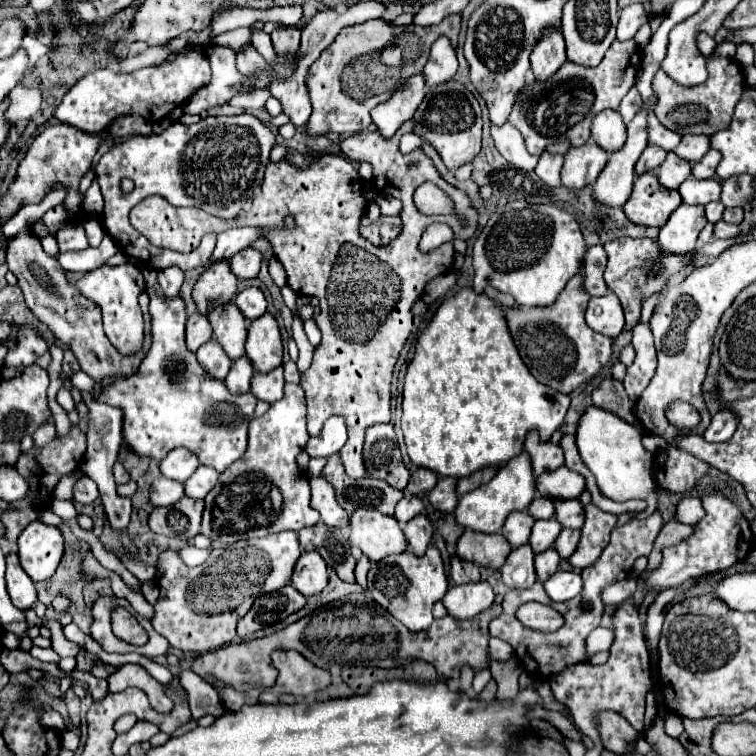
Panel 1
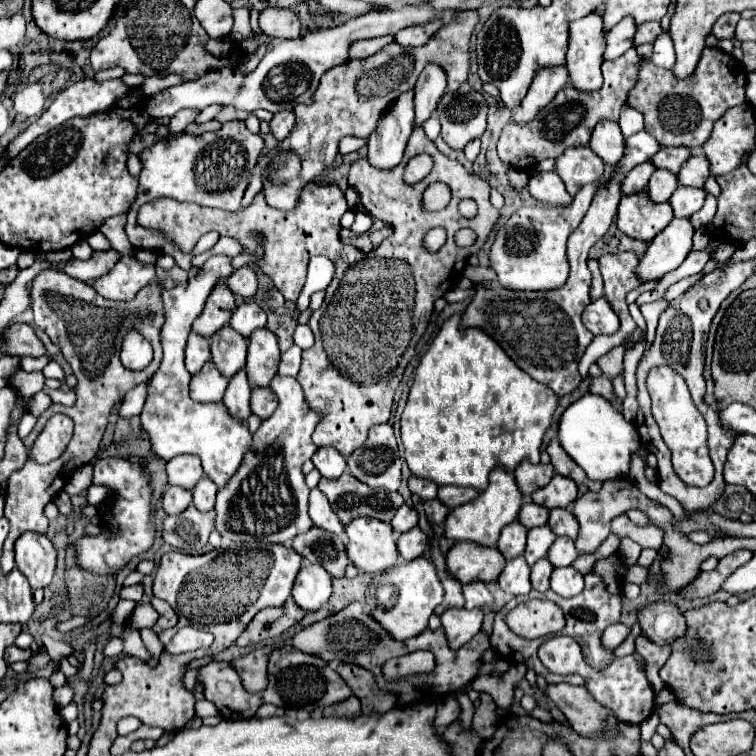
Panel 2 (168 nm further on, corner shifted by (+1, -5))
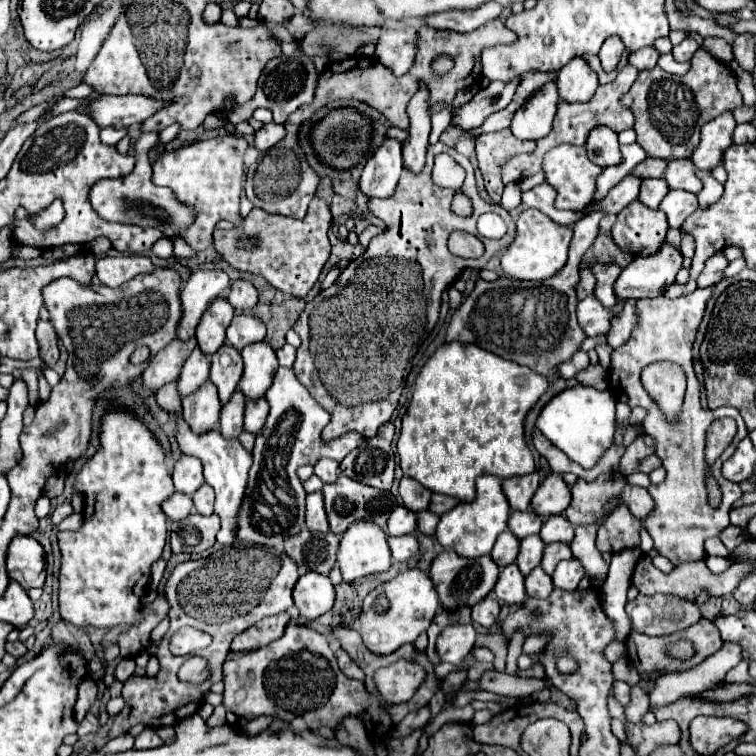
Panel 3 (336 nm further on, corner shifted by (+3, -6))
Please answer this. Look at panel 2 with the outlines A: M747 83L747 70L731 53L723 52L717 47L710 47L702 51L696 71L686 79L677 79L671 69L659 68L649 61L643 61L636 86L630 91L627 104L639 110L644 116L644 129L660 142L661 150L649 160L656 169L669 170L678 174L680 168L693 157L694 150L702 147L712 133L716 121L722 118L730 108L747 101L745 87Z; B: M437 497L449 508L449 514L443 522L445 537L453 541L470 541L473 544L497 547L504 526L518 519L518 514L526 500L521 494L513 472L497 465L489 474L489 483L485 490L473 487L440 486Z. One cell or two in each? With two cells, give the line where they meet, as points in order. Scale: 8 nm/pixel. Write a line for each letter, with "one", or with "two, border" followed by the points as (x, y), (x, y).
A: two, border (661, 147), (686, 145), (693, 150)
B: two, border (481, 491), (477, 496), (449, 509)

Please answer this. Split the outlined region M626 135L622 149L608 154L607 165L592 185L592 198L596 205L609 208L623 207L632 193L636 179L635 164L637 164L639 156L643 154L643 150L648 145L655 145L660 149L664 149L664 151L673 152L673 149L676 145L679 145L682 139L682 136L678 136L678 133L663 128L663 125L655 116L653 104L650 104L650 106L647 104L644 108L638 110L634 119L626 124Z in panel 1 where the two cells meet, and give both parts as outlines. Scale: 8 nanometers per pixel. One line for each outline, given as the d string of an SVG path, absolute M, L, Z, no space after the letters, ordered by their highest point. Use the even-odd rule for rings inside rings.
M647 104L645 108L648 145L655 145L660 149L664 149L664 151L673 152L676 145L679 145L679 142L681 142L682 136L678 136L678 133L663 128L657 116L655 116L653 104L650 104L650 106Z
M644 107L638 110L631 122L626 124L627 137L622 149L608 154L607 165L599 173L592 185L592 198L596 205L609 208L623 207L625 205L632 193L636 179L635 164L637 164L639 156L643 154L643 150L648 147L647 131L646 108Z

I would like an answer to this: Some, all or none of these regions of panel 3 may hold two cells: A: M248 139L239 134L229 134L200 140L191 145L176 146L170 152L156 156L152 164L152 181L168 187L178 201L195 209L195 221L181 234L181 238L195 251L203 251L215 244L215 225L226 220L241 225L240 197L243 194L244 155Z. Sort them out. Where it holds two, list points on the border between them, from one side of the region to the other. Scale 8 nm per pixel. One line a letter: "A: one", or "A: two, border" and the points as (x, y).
A: one

